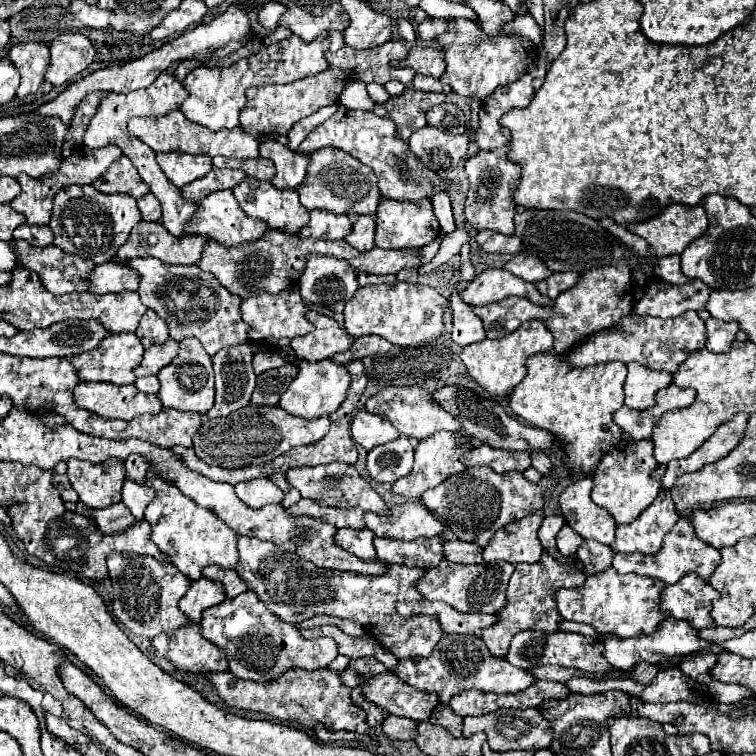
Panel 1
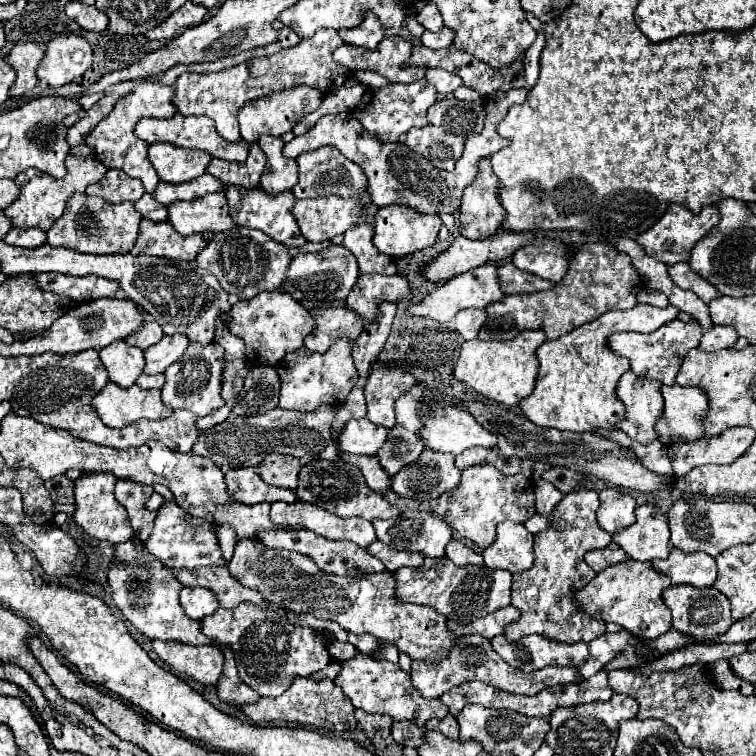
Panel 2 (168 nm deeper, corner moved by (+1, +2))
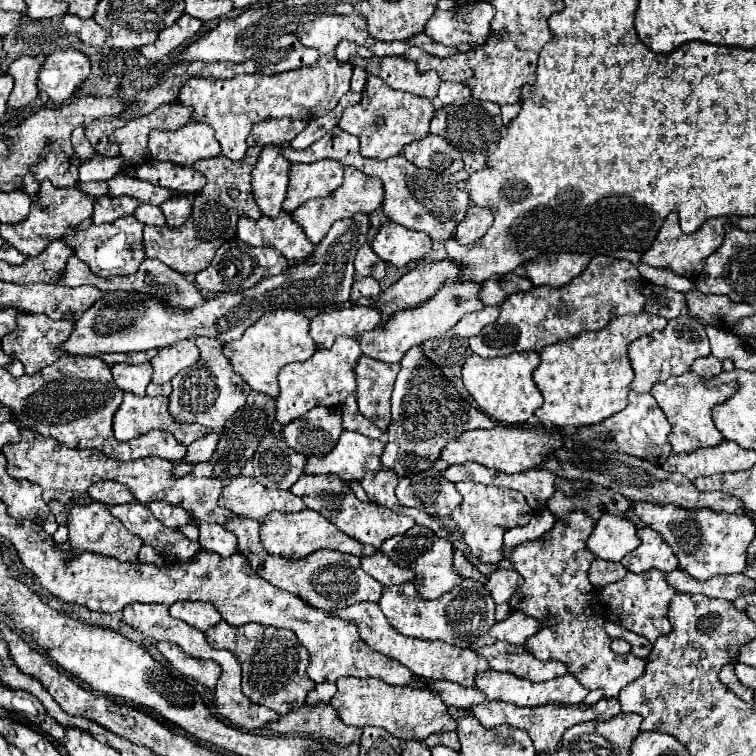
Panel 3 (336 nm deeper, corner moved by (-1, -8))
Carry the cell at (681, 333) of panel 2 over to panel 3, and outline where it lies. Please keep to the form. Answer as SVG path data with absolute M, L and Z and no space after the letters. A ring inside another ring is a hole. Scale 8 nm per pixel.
M679 315L669 321L669 325L663 331L653 331L651 335L639 337L629 345L629 361L635 371L635 379L631 383L631 389L637 393L649 393L653 385L667 381L673 375L683 375L689 371L691 363L697 357L709 355L709 339L699 323L699 319Z

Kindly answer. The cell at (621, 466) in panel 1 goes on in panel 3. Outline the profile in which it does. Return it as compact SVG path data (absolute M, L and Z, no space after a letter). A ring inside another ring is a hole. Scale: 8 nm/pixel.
M603 513L587 541L587 547L591 553L595 553L597 559L621 561L627 553L635 551L639 543L641 541L633 521L621 515Z

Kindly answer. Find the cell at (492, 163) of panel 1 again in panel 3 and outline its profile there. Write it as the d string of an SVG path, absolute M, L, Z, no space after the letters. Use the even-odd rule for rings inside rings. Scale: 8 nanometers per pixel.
M471 205L465 219L459 223L455 239L461 245L471 245L475 241L479 241L485 231L491 227L493 223L493 215L487 207L479 207L479 205Z

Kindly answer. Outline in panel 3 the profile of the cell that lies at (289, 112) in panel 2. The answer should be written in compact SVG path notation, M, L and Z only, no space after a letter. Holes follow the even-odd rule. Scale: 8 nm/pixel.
M265 119L261 123L255 123L249 137L247 137L247 145L281 145L285 141L293 141L303 129L307 127L305 121L301 119Z

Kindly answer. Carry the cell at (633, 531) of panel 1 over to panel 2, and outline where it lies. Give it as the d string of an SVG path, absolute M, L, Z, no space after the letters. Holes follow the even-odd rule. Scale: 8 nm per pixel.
M641 505L635 509L637 521L631 527L619 529L613 541L625 549L631 559L651 561L665 559L669 549L669 521L663 511L653 505Z

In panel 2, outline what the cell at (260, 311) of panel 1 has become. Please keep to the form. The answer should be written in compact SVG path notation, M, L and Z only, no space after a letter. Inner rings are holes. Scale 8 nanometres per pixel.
M265 291L249 301L239 301L233 305L233 319L229 331L245 341L245 355L253 365L275 367L287 353L299 349L303 339L313 331L313 317L309 311L297 303L289 293Z

